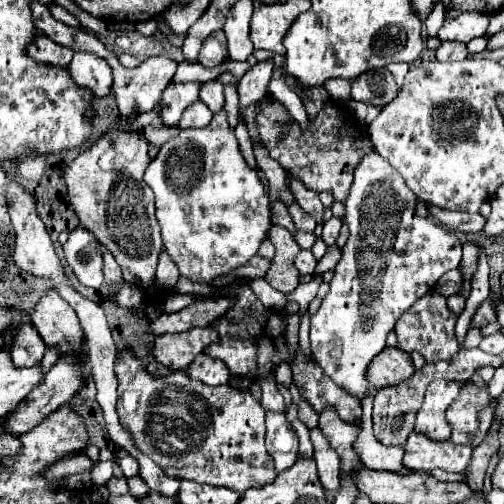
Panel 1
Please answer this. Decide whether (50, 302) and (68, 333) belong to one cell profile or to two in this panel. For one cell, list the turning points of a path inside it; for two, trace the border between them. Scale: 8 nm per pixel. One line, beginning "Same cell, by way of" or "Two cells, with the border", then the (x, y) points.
Same cell, by way of (56, 318)

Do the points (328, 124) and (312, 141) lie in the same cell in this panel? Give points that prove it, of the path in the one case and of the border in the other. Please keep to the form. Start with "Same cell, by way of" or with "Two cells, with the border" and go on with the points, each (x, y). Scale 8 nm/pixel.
Same cell, by way of (319, 131)

